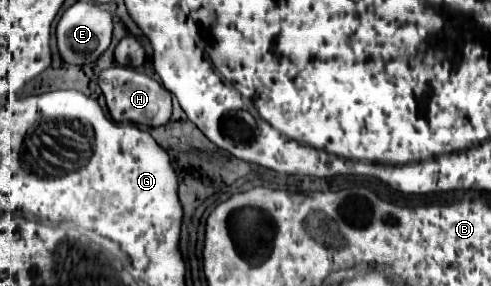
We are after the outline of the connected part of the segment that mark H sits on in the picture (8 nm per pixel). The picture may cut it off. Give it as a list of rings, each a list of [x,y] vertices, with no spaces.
[[[121,65],[103,69],[99,73],[99,87],[107,99],[107,109],[115,121],[125,123],[127,119],[137,125],[157,127],[157,125],[165,125],[171,117],[171,93],[161,83],[157,83],[155,79],[151,79],[149,75],[137,69],[121,67]]]

